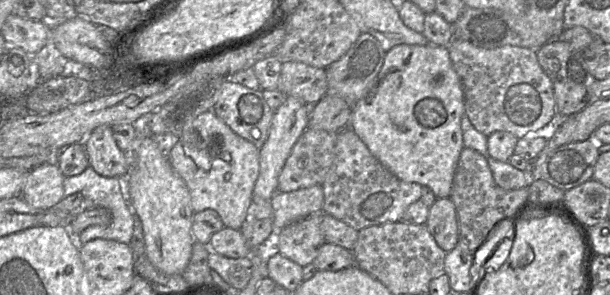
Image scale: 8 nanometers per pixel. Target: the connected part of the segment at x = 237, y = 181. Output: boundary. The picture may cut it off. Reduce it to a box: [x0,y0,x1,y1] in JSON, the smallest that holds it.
[132,110,259,230]

